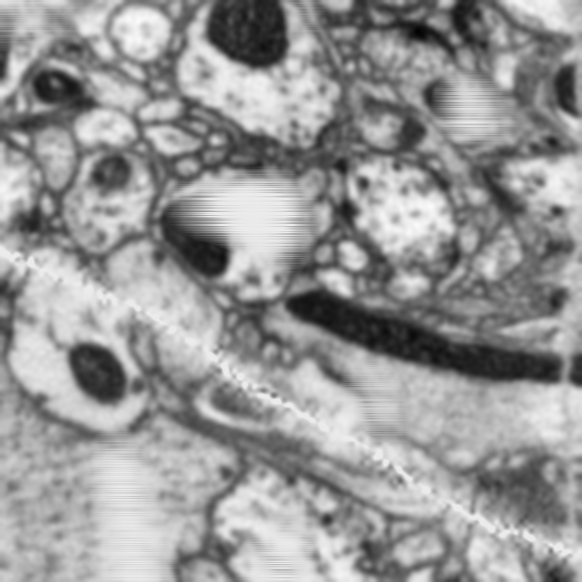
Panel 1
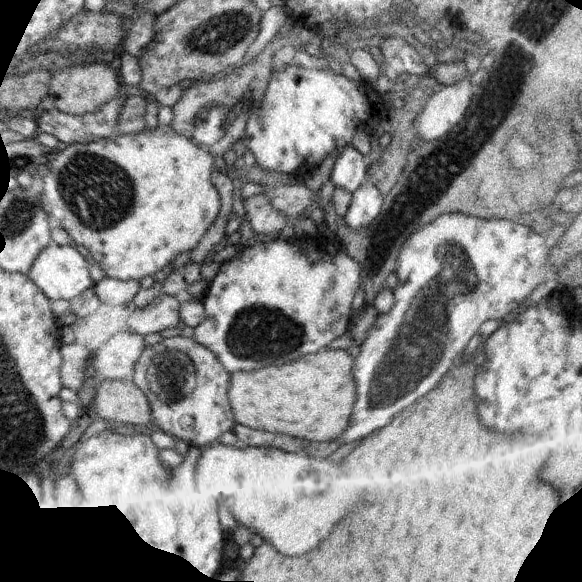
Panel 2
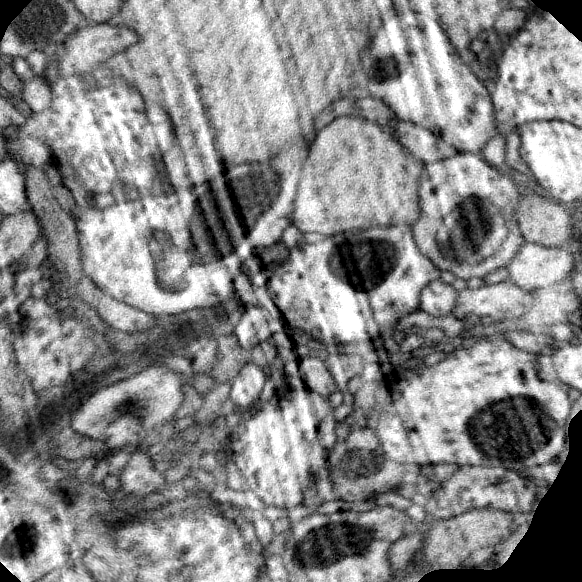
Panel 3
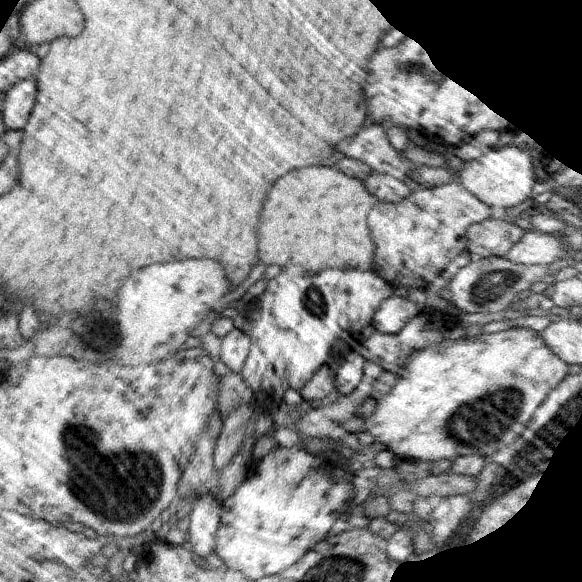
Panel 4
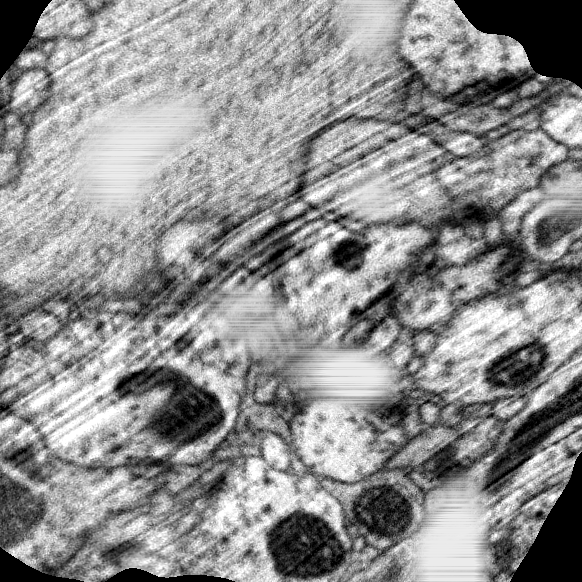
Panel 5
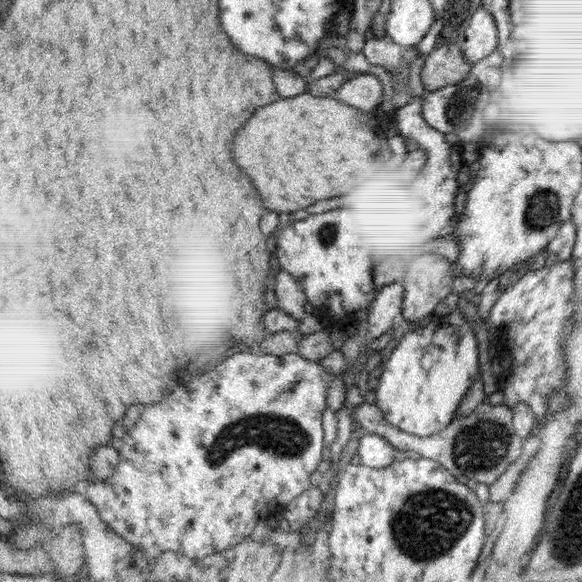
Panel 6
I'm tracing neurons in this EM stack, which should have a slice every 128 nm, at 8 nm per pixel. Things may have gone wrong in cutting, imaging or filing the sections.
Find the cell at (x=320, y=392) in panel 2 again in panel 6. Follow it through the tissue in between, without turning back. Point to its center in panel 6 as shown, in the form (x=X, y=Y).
(x=306, y=148)

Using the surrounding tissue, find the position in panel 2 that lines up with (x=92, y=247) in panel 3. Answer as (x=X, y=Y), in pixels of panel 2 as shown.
(x=534, y=256)

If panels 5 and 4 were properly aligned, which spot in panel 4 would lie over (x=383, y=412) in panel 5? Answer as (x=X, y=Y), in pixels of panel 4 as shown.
(x=339, y=462)

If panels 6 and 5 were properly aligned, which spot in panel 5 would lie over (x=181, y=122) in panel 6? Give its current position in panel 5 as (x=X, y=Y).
(x=300, y=96)

